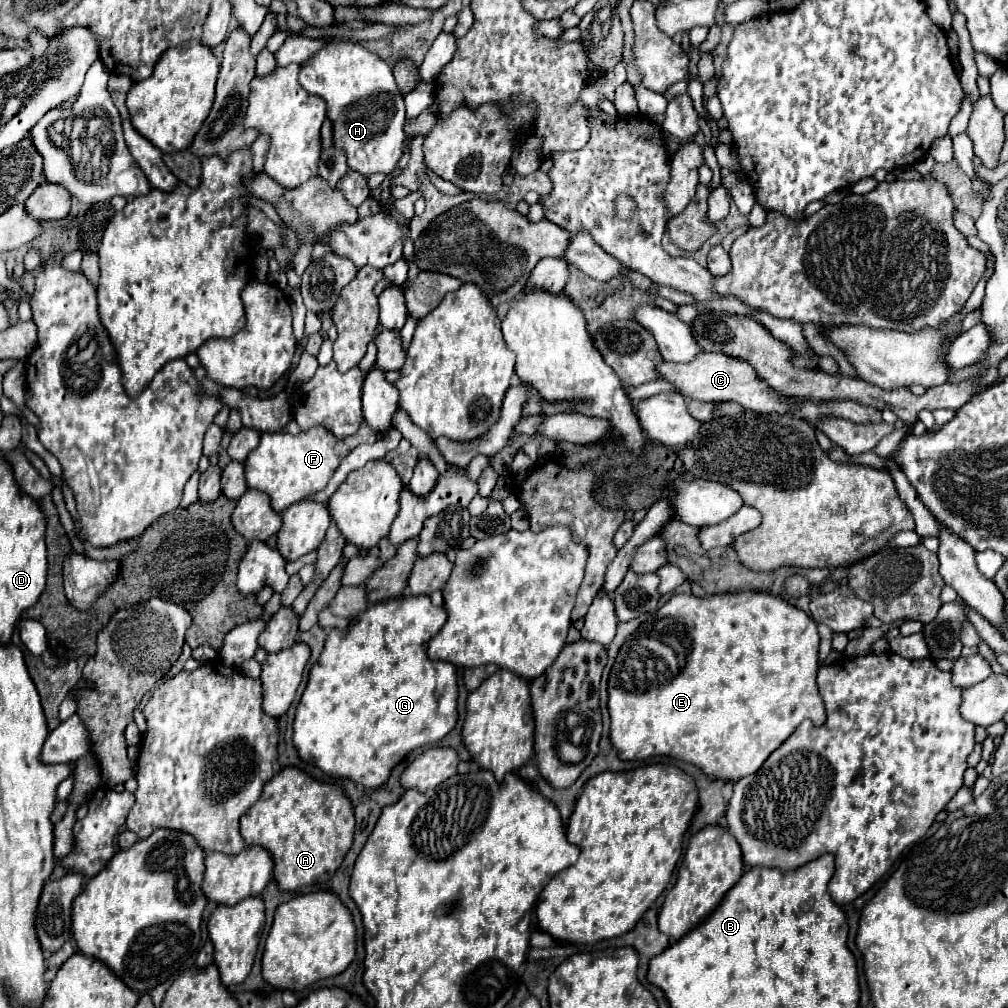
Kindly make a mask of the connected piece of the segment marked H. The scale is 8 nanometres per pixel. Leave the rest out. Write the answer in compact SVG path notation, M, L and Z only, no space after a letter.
M327 43L301 65L299 83L307 93L317 95L327 103L327 117L333 121L333 147L341 149L347 155L347 165L351 171L359 171L369 177L373 173L389 175L395 169L399 157L403 155L403 125L407 117L403 93L399 91L393 73L383 59L369 53L359 43Z

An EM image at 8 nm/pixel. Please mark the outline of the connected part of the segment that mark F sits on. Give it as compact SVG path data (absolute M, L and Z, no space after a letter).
M313 427L301 435L291 433L265 433L259 445L245 459L245 481L249 489L257 489L269 495L273 511L281 513L285 507L307 499L327 487L333 471L339 465L335 455L337 439L323 427Z

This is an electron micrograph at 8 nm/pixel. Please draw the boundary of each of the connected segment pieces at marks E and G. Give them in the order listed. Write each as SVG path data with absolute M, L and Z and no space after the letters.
M723 593L723 595L709 595L709 597L695 597L695 595L673 595L663 607L655 609L647 615L647 619L629 635L629 639L621 645L615 663L609 673L609 741L617 749L621 761L645 761L653 757L673 757L677 761L691 763L699 767L707 777L721 779L721 781L739 781L747 775L753 775L765 759L791 735L791 731L803 721L811 719L813 725L825 723L825 709L817 691L817 669L819 669L819 635L817 623L795 605L783 601L781 597L769 593Z
M419 595L369 605L345 635L339 629L331 629L297 705L293 743L299 757L317 765L329 777L345 777L367 789L377 789L407 753L441 741L457 723L457 673L451 663L429 661L425 651L445 619L443 607L435 607L427 595Z

